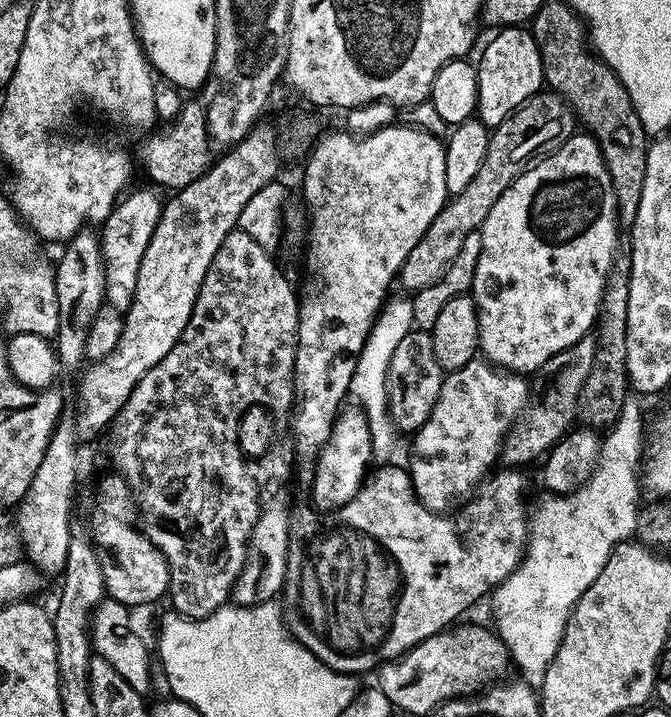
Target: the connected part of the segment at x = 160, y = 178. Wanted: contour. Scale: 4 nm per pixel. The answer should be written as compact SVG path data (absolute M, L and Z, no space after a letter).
M185 103L175 120L171 121L161 132L153 131L148 141L140 148L140 160L148 171L148 176L156 184L168 190L179 190L190 186L199 176L204 175L213 163L213 149L208 138L208 123L204 117L203 103Z

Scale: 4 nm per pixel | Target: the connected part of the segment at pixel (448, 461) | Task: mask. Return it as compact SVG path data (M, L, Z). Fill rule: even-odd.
M484 358L471 360L466 366L445 375L430 418L414 434L416 453L410 467L412 483L416 485L420 499L432 511L444 514L452 510L448 508L454 507L460 499L471 497L481 481L497 467L508 433L530 403L528 384L524 380L527 379L523 375L497 368Z

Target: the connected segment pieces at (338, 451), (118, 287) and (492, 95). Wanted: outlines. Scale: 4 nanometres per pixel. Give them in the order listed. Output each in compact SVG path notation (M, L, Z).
M356 412L348 415L345 413L337 419L332 439L322 450L324 461L316 472L316 482L312 486L314 502L322 512L335 511L337 508L343 508L348 501L352 501L369 475L368 463L374 460L372 431L367 416Z
M129 191L117 201L116 208L104 221L100 230L105 301L118 309L121 314L127 313L133 304L134 294L137 290L138 269L163 212L161 197L158 198L152 191L131 192Z
M504 26L497 32L500 33L485 46L476 64L478 92L475 115L490 130L545 87L542 58L531 31L524 26Z

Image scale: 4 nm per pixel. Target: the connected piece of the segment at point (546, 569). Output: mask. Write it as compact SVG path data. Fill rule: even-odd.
M636 398L629 400L622 406L622 414L616 420L615 424L607 431L600 445L600 457L596 463L596 469L590 474L590 478L585 484L581 484L579 488L573 488L572 491L563 494L552 494L547 498L548 501L541 506L540 509L533 511L530 516L528 526L528 547L524 549L524 557L520 559L520 565L513 570L500 583L498 587L491 593L490 601L492 600L492 616L496 619L494 623L494 631L500 640L508 645L508 655L511 663L520 667L518 672L519 679L524 683L529 684L533 690L539 690L544 681L546 670L550 666L550 662L554 658L554 654L558 654L558 646L564 637L564 631L568 629L568 619L574 610L574 606L578 602L578 598L582 598L582 594L586 594L586 590L590 590L590 586L594 582L594 578L598 578L598 574L602 574L602 570L606 566L606 558L610 558L610 554L614 550L614 546L621 544L623 540L633 539L636 531L636 523L638 522L638 514L642 507L642 499L640 500L640 484L642 488L642 464L640 468L640 459L644 456L644 412L640 409L640 404Z

